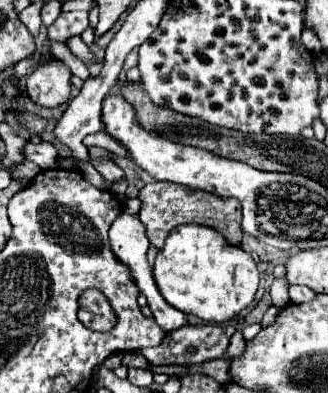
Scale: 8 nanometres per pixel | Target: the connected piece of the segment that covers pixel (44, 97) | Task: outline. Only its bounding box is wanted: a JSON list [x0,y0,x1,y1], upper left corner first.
[27,60,71,108]

